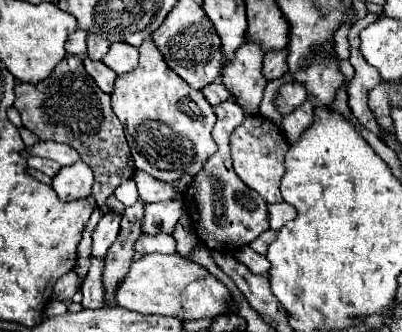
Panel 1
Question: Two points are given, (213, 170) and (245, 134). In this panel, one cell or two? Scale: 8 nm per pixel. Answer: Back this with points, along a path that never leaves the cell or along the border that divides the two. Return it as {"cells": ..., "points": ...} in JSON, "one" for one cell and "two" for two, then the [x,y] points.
{"cells":"two","points":[[247,116],[244,122],[234,129],[230,137],[233,166],[238,177],[250,189],[257,191],[258,195],[267,204]]}

